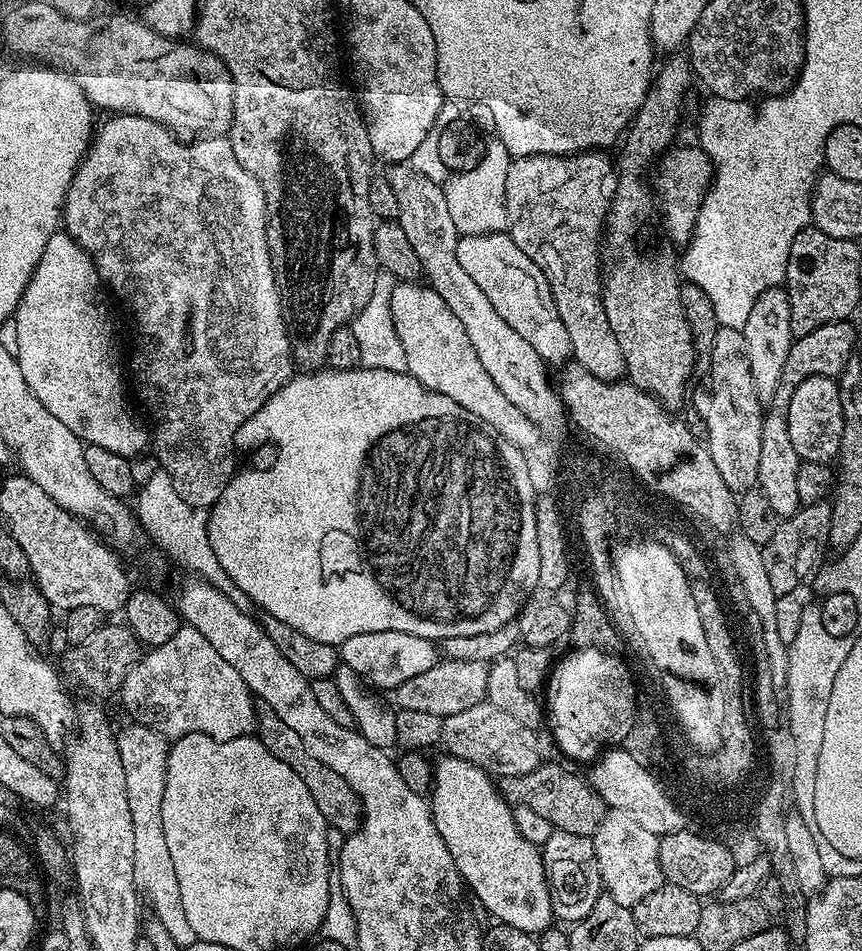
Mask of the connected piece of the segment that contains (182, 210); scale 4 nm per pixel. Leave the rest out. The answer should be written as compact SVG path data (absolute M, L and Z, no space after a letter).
M112 114L107 117L109 120L104 125L97 127L94 132L94 139L88 145L87 153L83 160L80 161L80 167L77 168L74 178L68 187L68 193L64 199L64 207L62 209L62 228L68 235L74 238L74 242L78 242L78 246L82 246L82 250L86 250L86 254L96 263L96 269L100 275L101 281L106 285L107 291L112 292L132 311L132 316L136 319L136 340L138 348L132 352L132 376L130 372L130 380L136 383L136 392L144 399L144 404L148 407L148 412L152 415L152 420L156 425L150 428L150 448L156 451L156 460L161 469L170 474L170 478L174 482L174 490L178 490L178 494L182 494L182 499L190 502L190 506L195 508L211 509L216 503L217 498L222 494L222 490L228 485L234 473L237 471L238 465L232 457L232 448L236 444L236 431L243 426L250 417L257 412L264 403L278 391L283 384L290 379L294 372L294 361L291 351L286 350L286 329L284 326L284 312L280 308L280 291L276 285L274 278L274 270L270 262L270 250L266 246L266 202L262 194L262 186L258 186L258 178L254 178L254 174L250 174L250 170L246 170L246 166L242 166L242 162L238 162L238 158L234 158L234 146L230 146L227 135L212 134L207 138L196 138L191 142L185 142L183 139L172 135L168 129L163 128L158 122L154 122L150 118L142 118L141 116L129 116L127 114Z

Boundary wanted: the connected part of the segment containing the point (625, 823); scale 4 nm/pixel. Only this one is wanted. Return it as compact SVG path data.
M615 810L605 811L598 830L591 836L594 854L598 858L600 883L603 891L614 902L632 908L646 894L654 894L660 885L665 883L662 866L658 862L658 846L660 837L655 836L642 822L630 818L630 814Z

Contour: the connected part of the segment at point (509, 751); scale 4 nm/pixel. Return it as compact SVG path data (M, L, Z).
M487 702L443 717L440 726L440 739L443 747L448 747L445 748L447 755L474 762L474 766L496 778L530 774L530 770L541 764L540 740L536 734L536 728L518 722L506 710L498 710L498 706Z

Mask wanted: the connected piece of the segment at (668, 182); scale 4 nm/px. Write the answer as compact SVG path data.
M676 146L659 157L654 168L654 196L658 201L658 212L664 215L664 224L668 227L667 239L673 245L684 246L691 240L700 203L711 188L713 179L712 164L699 146Z

